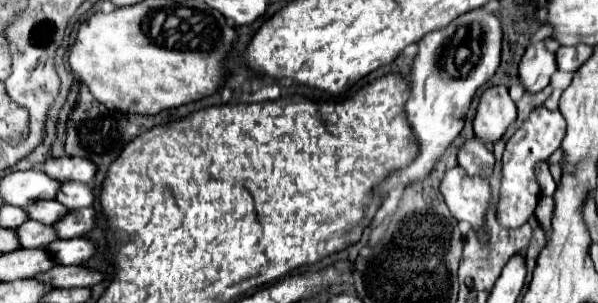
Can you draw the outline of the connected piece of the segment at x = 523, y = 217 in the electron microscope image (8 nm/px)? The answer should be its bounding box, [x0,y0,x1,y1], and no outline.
[498,107,566,229]

